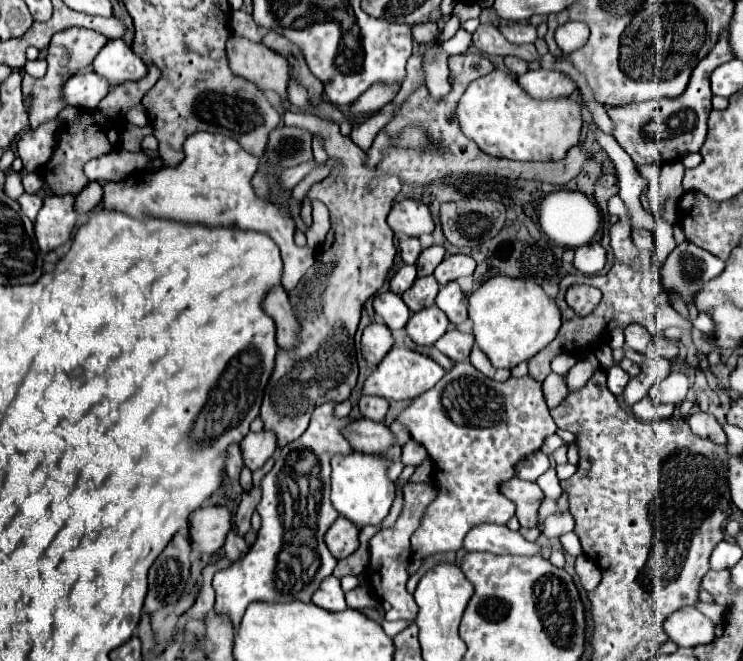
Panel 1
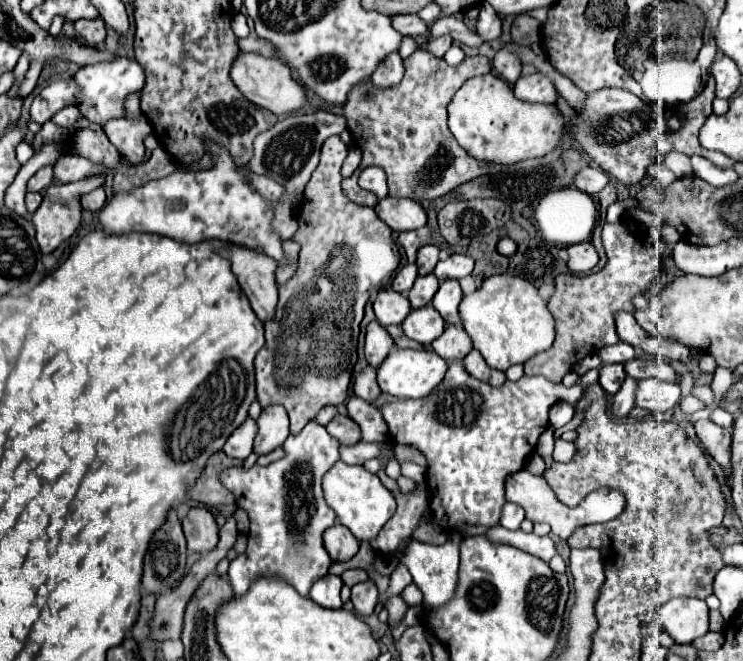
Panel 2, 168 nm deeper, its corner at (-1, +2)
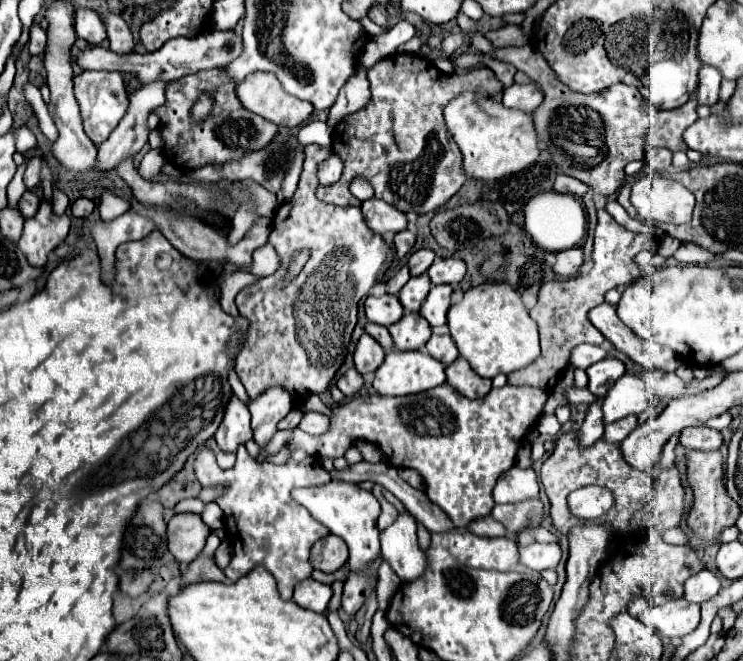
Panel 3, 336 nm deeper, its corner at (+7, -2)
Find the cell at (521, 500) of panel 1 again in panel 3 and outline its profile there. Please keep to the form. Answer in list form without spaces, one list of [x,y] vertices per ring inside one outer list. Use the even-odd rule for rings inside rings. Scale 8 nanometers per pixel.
[[[517,465],[505,471],[497,479],[497,485],[493,489],[495,503],[519,503],[537,495],[539,495],[539,483],[535,471],[531,467],[521,469]]]

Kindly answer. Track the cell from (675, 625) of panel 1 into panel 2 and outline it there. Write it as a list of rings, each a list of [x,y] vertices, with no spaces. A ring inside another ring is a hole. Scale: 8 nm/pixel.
[[[671,599],[663,607],[657,609],[655,619],[667,629],[667,633],[675,639],[675,643],[693,643],[709,631],[709,607],[701,599]]]

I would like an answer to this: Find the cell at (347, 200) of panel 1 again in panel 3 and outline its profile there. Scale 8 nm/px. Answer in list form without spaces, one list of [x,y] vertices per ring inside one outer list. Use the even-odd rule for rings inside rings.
[[[309,145],[309,147],[305,147],[305,155],[307,157],[305,157],[305,165],[303,165],[303,173],[301,173],[297,191],[291,197],[291,201],[277,207],[277,211],[273,215],[273,229],[267,239],[267,243],[271,243],[275,247],[275,251],[281,259],[281,265],[273,275],[261,277],[253,285],[243,287],[235,297],[235,305],[239,309],[239,315],[249,321],[249,329],[245,333],[245,345],[241,347],[241,351],[235,357],[235,371],[237,371],[241,383],[247,389],[251,399],[261,395],[261,391],[265,391],[271,385],[285,387],[297,399],[303,399],[309,393],[327,391],[331,379],[335,377],[337,369],[343,363],[341,361],[341,339],[343,339],[343,359],[347,355],[351,333],[357,323],[359,299],[363,295],[367,295],[369,289],[383,279],[387,267],[393,261],[391,247],[387,247],[387,243],[377,233],[369,231],[369,227],[365,225],[363,215],[357,207],[337,207],[337,205],[323,203],[315,197],[315,189],[319,187],[319,181],[315,175],[317,163],[327,159],[331,155],[331,149],[325,149],[321,145]],[[305,247],[309,247],[311,259],[301,269],[299,277],[293,279],[289,283],[289,287],[283,287],[283,277],[285,277],[287,261],[289,261],[291,253],[305,249]],[[303,287],[307,287],[307,317],[309,317],[307,321],[309,323],[299,321],[295,315],[295,303],[297,303]]]

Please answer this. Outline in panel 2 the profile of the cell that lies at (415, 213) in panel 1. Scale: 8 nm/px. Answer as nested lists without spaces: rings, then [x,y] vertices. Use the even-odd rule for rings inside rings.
[[[385,197],[375,207],[377,215],[393,229],[393,231],[413,231],[427,225],[425,209],[413,199],[397,199]]]

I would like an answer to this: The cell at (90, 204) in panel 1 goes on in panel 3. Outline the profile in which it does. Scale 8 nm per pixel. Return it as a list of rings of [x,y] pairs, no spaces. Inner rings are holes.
[[[79,197],[79,199],[75,199],[75,201],[71,203],[71,213],[73,213],[75,217],[85,219],[85,217],[89,217],[89,215],[93,213],[93,207],[95,207],[95,203],[93,203],[91,199]]]

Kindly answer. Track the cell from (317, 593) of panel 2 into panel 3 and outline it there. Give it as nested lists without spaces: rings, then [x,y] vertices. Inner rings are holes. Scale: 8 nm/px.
[[[305,579],[295,585],[293,601],[303,609],[311,609],[315,613],[325,613],[331,595],[333,595],[333,591],[329,585],[317,583],[313,579]]]

